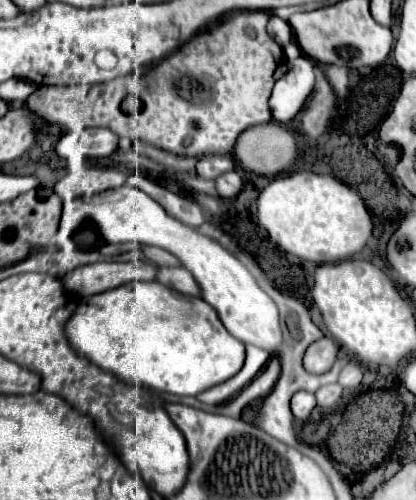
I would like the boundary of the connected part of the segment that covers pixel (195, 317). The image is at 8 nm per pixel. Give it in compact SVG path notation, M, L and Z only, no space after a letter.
M133 281L117 289L85 297L77 313L67 321L67 337L77 353L85 355L97 367L111 371L129 385L147 385L173 395L199 395L233 377L245 361L245 345L235 339L219 321L217 311L197 297L181 295L157 281Z

